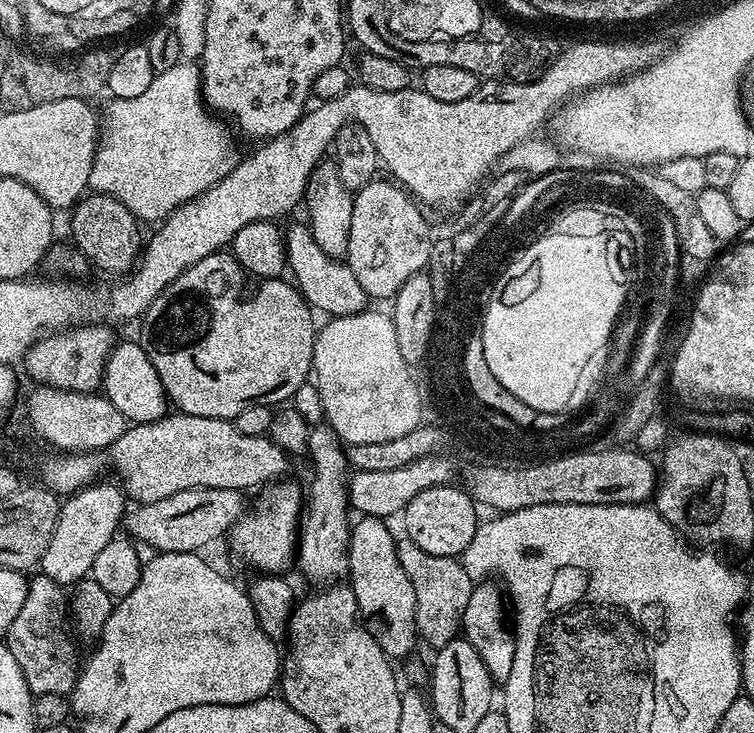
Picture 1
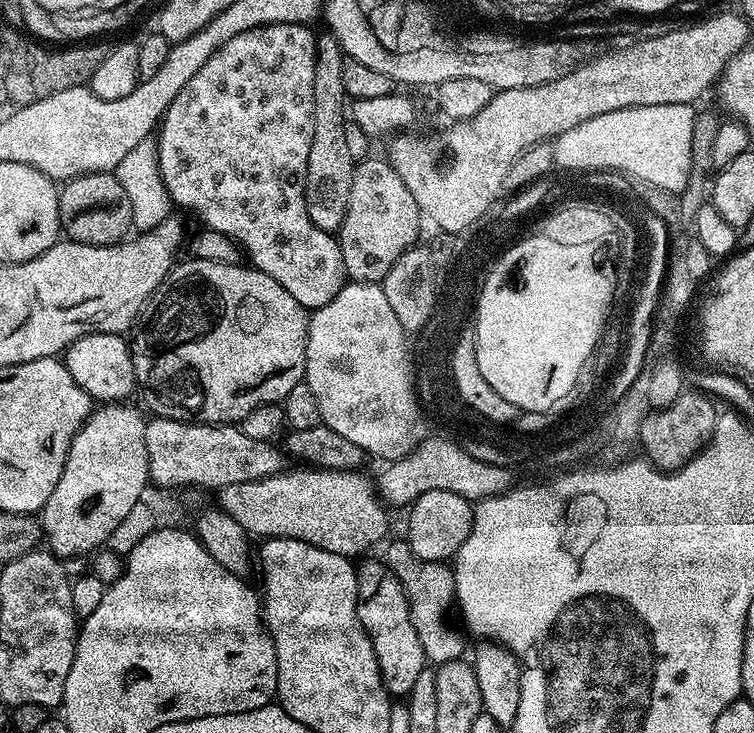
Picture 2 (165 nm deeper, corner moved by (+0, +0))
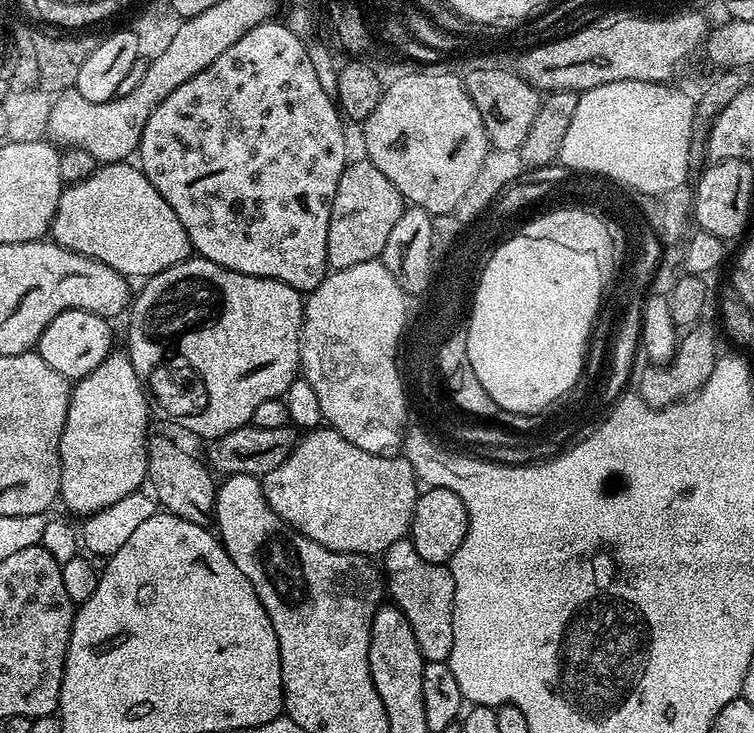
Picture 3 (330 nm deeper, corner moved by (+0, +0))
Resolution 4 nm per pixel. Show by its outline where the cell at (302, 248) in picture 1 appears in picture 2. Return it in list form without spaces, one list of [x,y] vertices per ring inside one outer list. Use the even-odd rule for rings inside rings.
[[[270,24],[266,28],[255,28],[246,30],[246,34],[238,34],[238,38],[230,38],[217,50],[182,86],[178,98],[170,102],[168,108],[163,109],[162,119],[158,124],[158,135],[155,137],[156,157],[160,163],[160,177],[168,191],[168,197],[172,199],[173,205],[177,209],[185,208],[188,212],[193,212],[201,220],[205,229],[222,234],[237,245],[246,257],[247,263],[251,267],[257,268],[260,272],[270,274],[274,282],[286,286],[294,298],[303,308],[315,310],[326,306],[346,283],[346,273],[342,262],[342,250],[340,241],[331,232],[323,232],[310,218],[306,208],[306,198],[304,197],[304,179],[308,169],[308,159],[310,158],[310,144],[314,142],[314,62],[316,52],[316,36],[311,27],[302,24]]]

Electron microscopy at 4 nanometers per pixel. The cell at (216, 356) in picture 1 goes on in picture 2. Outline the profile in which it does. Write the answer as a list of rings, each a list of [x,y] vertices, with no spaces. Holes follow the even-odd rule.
[[[187,259],[173,263],[168,277],[158,285],[152,297],[141,308],[139,316],[136,317],[136,323],[131,329],[130,347],[136,383],[141,389],[144,387],[146,391],[152,392],[149,394],[148,400],[152,403],[153,413],[157,417],[191,422],[201,420],[203,423],[213,425],[239,425],[240,420],[246,418],[246,414],[250,414],[250,410],[254,410],[254,406],[283,402],[286,394],[290,394],[290,390],[294,390],[294,386],[298,386],[304,380],[310,312],[309,309],[300,305],[298,298],[294,298],[294,294],[290,294],[290,290],[286,290],[286,286],[274,282],[274,278],[270,278],[270,274],[260,272],[257,268],[245,266],[240,262],[223,264],[221,260]]]

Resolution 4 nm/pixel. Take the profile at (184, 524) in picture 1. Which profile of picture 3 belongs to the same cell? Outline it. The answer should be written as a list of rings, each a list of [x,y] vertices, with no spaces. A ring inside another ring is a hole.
[[[321,426],[313,428],[307,434],[299,437],[297,446],[290,454],[290,458],[286,458],[286,462],[282,462],[282,466],[276,467],[275,470],[270,470],[270,474],[266,474],[262,478],[262,491],[266,502],[274,510],[274,514],[278,514],[281,521],[291,531],[299,532],[301,536],[326,546],[332,552],[359,552],[361,554],[373,554],[372,552],[376,552],[376,554],[383,554],[387,548],[394,546],[394,542],[405,539],[409,535],[412,527],[412,515],[416,509],[416,501],[418,499],[418,481],[407,460],[393,458],[388,454],[379,456],[373,452],[367,452],[358,446],[354,446],[346,438],[342,438],[342,434],[338,434],[334,429]]]

